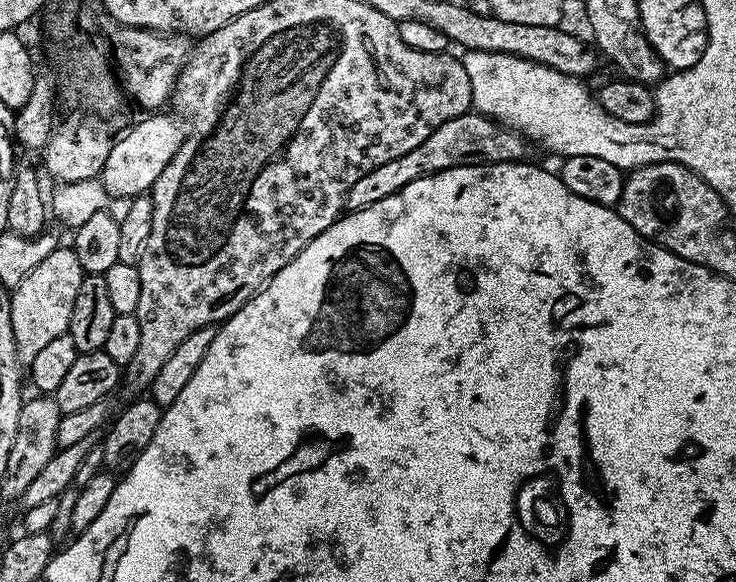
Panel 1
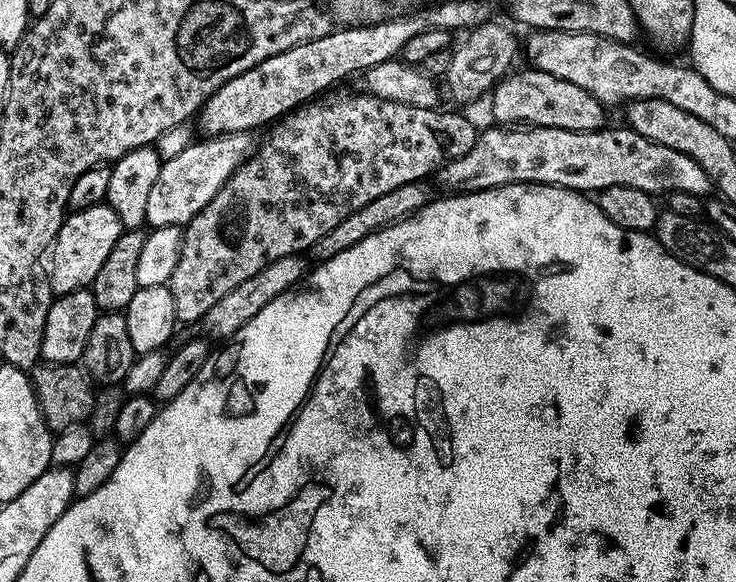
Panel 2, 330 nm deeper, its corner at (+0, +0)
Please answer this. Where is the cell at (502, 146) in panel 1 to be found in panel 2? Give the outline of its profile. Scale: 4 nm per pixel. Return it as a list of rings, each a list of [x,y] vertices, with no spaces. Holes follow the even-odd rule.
[[[491,126],[479,133],[466,154],[439,169],[444,190],[456,194],[501,188],[503,184],[557,184],[573,192],[598,194],[610,186],[634,186],[634,190],[667,194],[681,192],[701,198],[713,191],[710,178],[694,158],[642,138],[632,128],[605,126],[597,132],[557,128]],[[707,192],[709,192],[707,194]]]

